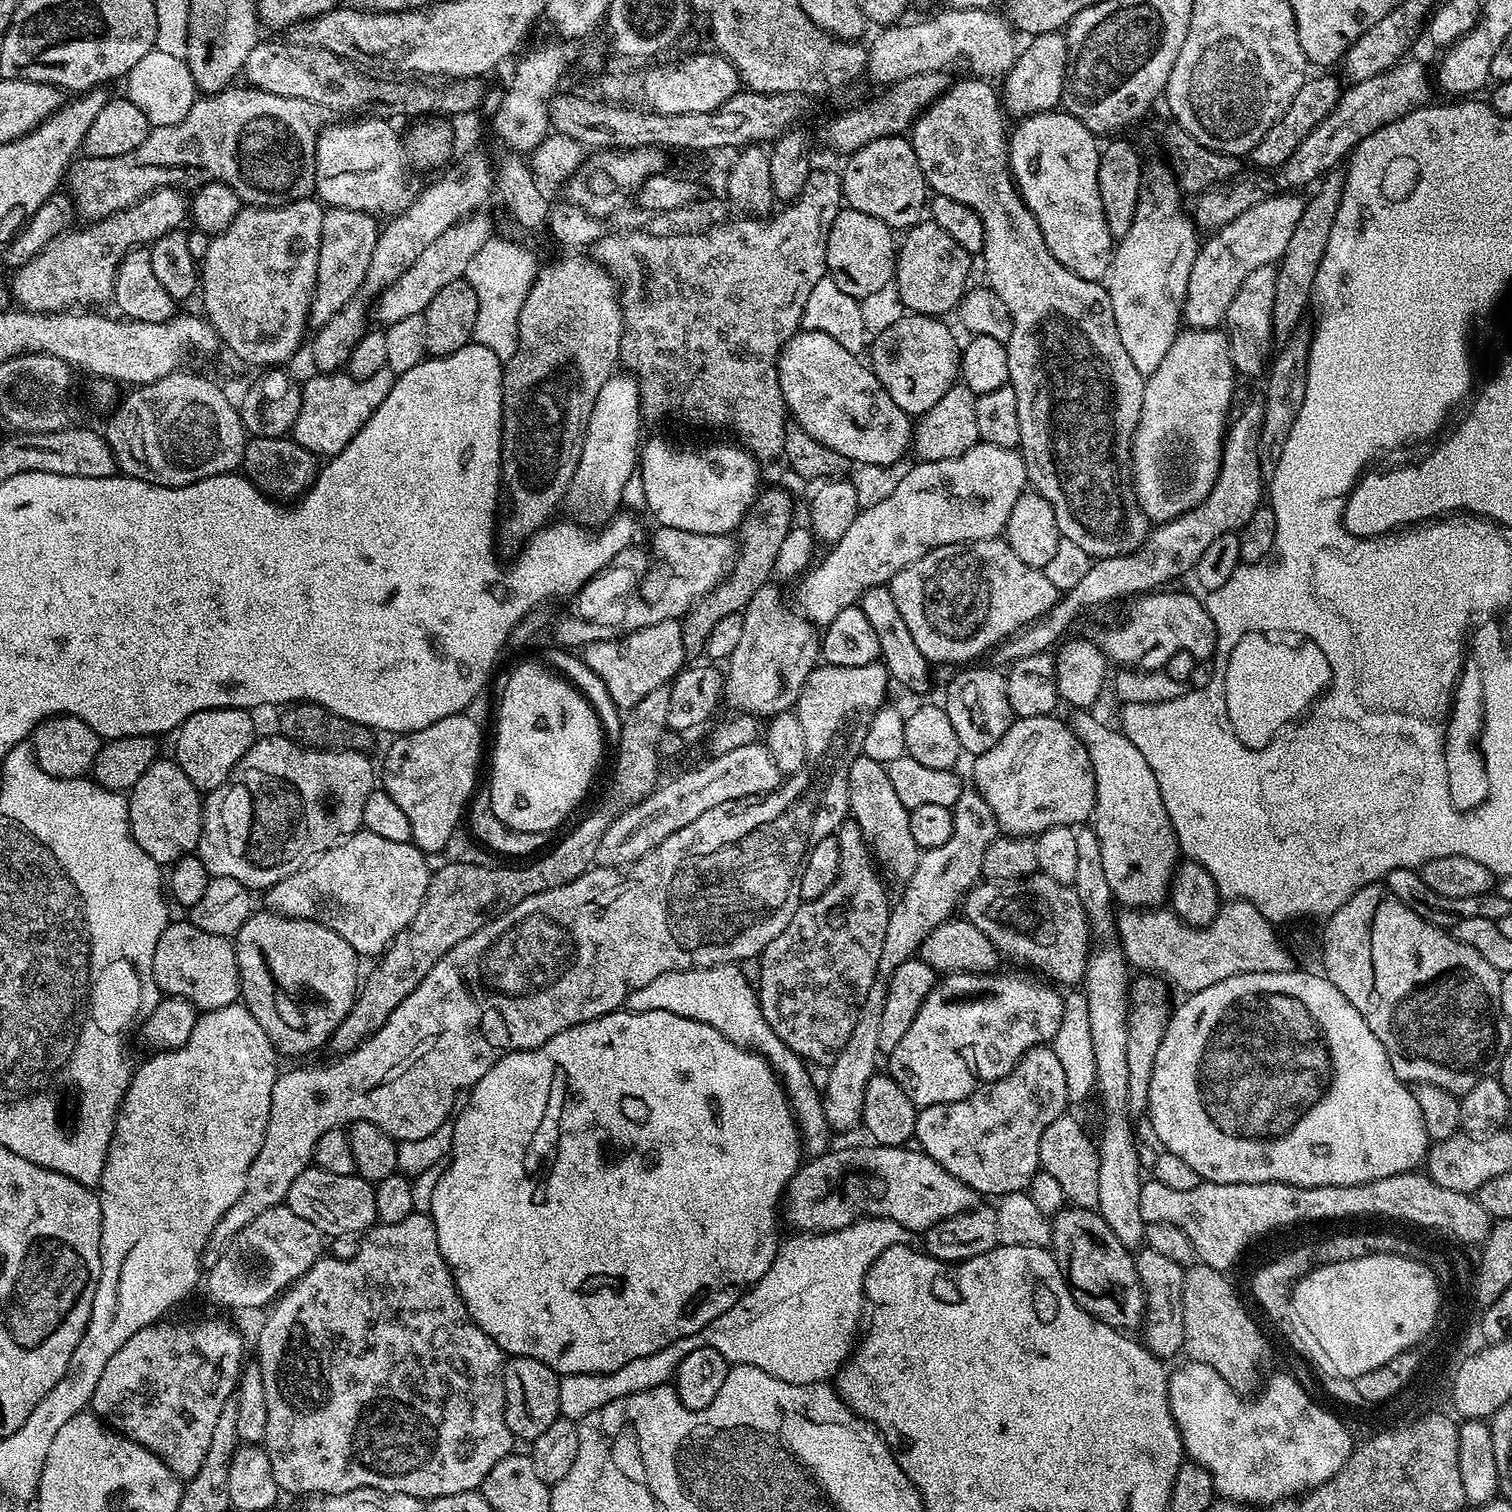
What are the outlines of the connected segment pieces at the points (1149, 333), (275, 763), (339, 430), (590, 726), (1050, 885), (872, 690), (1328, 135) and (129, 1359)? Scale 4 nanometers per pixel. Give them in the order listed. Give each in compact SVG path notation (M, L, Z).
M1161 164L1154 165L1152 172L1150 168L1143 181L1138 206L1134 210L1134 222L1130 222L1130 230L1126 230L1126 234L1119 237L1112 253L1112 261L1108 263L1106 277L1110 306L1114 306L1114 322L1118 326L1118 338L1122 338L1122 346L1126 346L1130 362L1134 362L1134 370L1138 370L1145 378L1152 376L1154 370L1158 370L1162 358L1166 358L1166 350L1170 350L1181 331L1190 270L1194 270L1194 258L1198 258L1202 243L1196 221L1185 209L1184 212L1180 209L1182 189L1177 184L1176 177Z
M273 734L273 736L261 735L250 746L247 754L234 766L234 770L226 778L222 786L218 786L213 792L207 793L202 800L202 830L200 831L200 846L198 855L202 866L206 866L209 877L221 876L222 878L234 878L242 882L249 890L267 890L272 888L282 878L294 874L300 868L312 863L317 856L321 856L327 848L339 844L346 836L353 836L362 828L362 809L366 806L366 798L374 791L372 784L372 764L369 757L363 752L322 752L314 748L304 748L301 744L290 742L284 736Z
M386 367L370 374L370 378L365 380L355 380L344 370L315 375L300 384L301 406L290 436L298 442L298 446L304 446L317 458L331 458L349 444L354 434L362 430L370 414L374 414L374 410L382 406L386 394L394 390L397 373Z
M543 663L541 664L518 665L509 674L508 681L504 684L504 693L500 696L500 717L496 720L496 749L492 752L492 788L490 787L490 795L494 814L498 814L498 818L506 826L510 826L514 830L551 833L552 828L558 827L579 806L580 799L587 794L588 787L592 784L592 775L596 772L596 763L600 760L600 751L604 748L604 736L600 733L602 721L597 716L595 707L589 701L587 704L584 701L587 699L577 689L573 688L564 677L556 675Z
M1033 874L1022 880L985 879L977 883L976 887L971 888L968 895L964 897L962 916L974 926L978 926L978 930L982 930L986 938L990 938L997 952L1005 957L1013 956L1014 959L1021 960L1022 963L1029 964L1032 968L1041 968L1045 972L1043 975L1049 981L1057 985L1072 984L1068 986L1076 986L1083 981L1090 951L1090 943L1088 944L1090 929L1086 910L1075 888L1062 882L1054 882L1054 878L1043 874Z
M883 662L866 666L834 666L821 663L813 668L794 705L798 722L802 722L802 735L806 738L808 760L814 762L830 755L832 748L839 746L844 731L855 720L863 721L879 708L885 707L887 700L884 699L888 696L888 684L890 685L890 677Z
M1413 58L1391 68L1389 72L1378 74L1374 78L1349 83L1340 93L1336 108L1306 134L1306 138L1290 154L1290 158L1278 170L1284 175L1285 189L1300 190L1303 184L1315 185L1325 172L1335 169L1345 157L1352 153L1370 134L1393 124L1415 108L1423 108L1433 99L1432 84L1428 81L1428 72Z
M208 1316L193 1324L168 1324L157 1322L138 1330L106 1362L90 1405L91 1411L104 1421L107 1427L153 1452L181 1481L187 1482L198 1474L206 1449L210 1447L210 1433L222 1414L222 1406L233 1399L240 1370L245 1363L244 1340L232 1329L228 1320L220 1316Z

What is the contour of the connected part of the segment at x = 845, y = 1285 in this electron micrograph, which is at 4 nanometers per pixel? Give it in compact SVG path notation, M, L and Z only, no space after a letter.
M873 1216L833 1232L796 1234L793 1240L785 1239L763 1278L743 1293L726 1314L714 1318L701 1332L654 1354L634 1358L634 1362L626 1362L626 1366L618 1366L613 1372L560 1376L561 1417L579 1422L586 1414L594 1414L594 1410L618 1398L668 1384L690 1348L713 1348L728 1359L729 1365L754 1366L782 1382L822 1384L831 1381L857 1343L860 1315L866 1312L864 1283L870 1266L882 1250L905 1243L909 1236L908 1229L898 1226L898 1222Z

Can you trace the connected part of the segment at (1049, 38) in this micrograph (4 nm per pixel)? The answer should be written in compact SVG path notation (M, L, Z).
M1063 31L1047 32L1031 37L1028 45L1023 45L1012 69L1002 77L1002 104L1009 117L1023 118L1036 116L1040 112L1053 111L1060 104L1064 92L1064 69L1068 63L1068 47Z

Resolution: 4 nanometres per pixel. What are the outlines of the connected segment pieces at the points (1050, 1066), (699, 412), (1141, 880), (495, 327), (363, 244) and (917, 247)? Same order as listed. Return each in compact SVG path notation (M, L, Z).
M1050 1046L1032 1048L1009 1070L1001 1080L992 1080L981 1084L975 1092L958 1102L946 1102L919 1109L916 1114L915 1143L929 1156L934 1158L954 1178L970 1186L981 1197L999 1198L1012 1192L1025 1191L1028 1183L1041 1171L1039 1162L1039 1143L1042 1132L1055 1119L1065 1115L1069 1107L1066 1090L1066 1074L1062 1071L1062 1062Z
M812 170L809 174L808 181L805 184L805 188L800 194L791 201L780 213L777 211L775 214L769 215L767 219L764 218L736 218L733 224L729 222L721 222L716 225L715 228L710 228L706 232L687 232L686 234L674 234L673 236L655 236L650 234L647 230L640 230L640 232L616 232L611 234L605 234L600 237L599 240L593 242L590 246L591 259L596 263L603 266L604 271L616 281L618 285L618 295L620 298L620 309L622 310L622 318L624 319L624 333L620 339L620 359L621 365L625 364L627 371L631 373L636 381L636 385L640 387L640 414L645 421L648 420L689 420L692 424L704 424L708 423L712 428L725 428L728 432L733 432L735 439L738 441L740 447L747 448L757 461L764 462L764 460L772 460L775 456L779 457L783 453L783 436L784 428L786 425L786 409L784 406L784 399L782 398L782 390L780 389L780 383L778 382L778 376L776 374L776 360L780 356L780 349L788 339L794 335L795 332L801 331L804 323L804 307L806 306L806 298L810 298L810 290L814 290L814 286L818 286L820 280L825 279L826 276L826 242L828 241L828 235L830 234L830 226L834 222L834 218L839 214L842 207L842 193L840 190L840 176L834 174L831 176L828 172L818 172L818 170Z
M1088 710L1073 711L1072 717L1067 717L1066 723L1073 734L1086 746L1092 763L1092 773L1096 776L1094 827L1098 834L1098 842L1102 846L1102 870L1106 874L1106 882L1110 882L1113 897L1119 903L1121 900L1125 909L1152 910L1168 900L1172 874L1178 863L1176 835L1166 806L1162 802L1158 782L1155 781L1154 773L1147 765L1141 751L1124 736L1124 733L1115 727L1107 728L1098 717L1091 716L1092 714Z
M493 238L470 258L470 266L466 266L464 279L478 294L478 318L472 331L475 343L486 346L486 350L494 350L501 362L506 362L516 349L518 334L518 314L526 302L526 294L530 294L530 286L538 271L538 263L520 244L512 240Z
M328 208L322 218L322 238L318 250L318 270L316 285L312 295L312 305L308 311L308 328L321 328L352 299L355 299L364 287L364 279L374 254L378 235L377 217L367 212Z
M925 218L903 233L896 254L894 283L903 307L917 316L947 317L947 312L957 307L964 299L969 287L968 271L972 268L973 257L942 226Z

